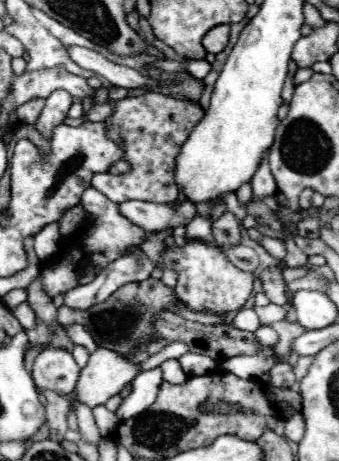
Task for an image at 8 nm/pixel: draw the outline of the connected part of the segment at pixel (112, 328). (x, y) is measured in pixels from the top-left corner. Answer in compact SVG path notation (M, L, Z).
M152 277L138 281L138 283L126 283L116 293L112 293L104 303L94 305L86 311L76 311L68 307L58 309L58 323L62 327L70 327L74 323L80 323L96 341L100 347L108 347L110 351L116 351L124 357L136 355L138 349L142 349L148 341L160 339L160 333L156 327L152 327L152 319L156 319L156 311L174 311L174 307L180 305L176 291L162 281L156 281Z

